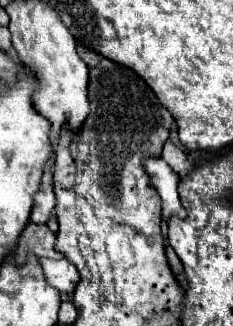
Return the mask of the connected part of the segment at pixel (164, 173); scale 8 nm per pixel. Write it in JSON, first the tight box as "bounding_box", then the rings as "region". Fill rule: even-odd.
{"bounding_box":[145,159,185,219],"region":[[[145,159],[145,171],[151,179],[151,187],[161,197],[163,219],[169,219],[173,215],[185,217],[185,209],[181,207],[179,193],[177,193],[179,187],[177,173],[163,159]]]}

